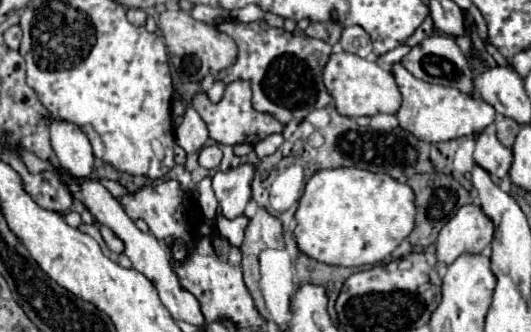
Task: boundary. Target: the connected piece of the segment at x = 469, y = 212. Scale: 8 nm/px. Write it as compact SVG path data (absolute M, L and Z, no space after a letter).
M462 206L440 230L436 240L436 260L450 266L460 254L480 254L492 242L494 226L478 206Z

